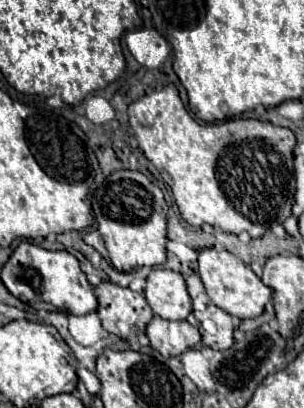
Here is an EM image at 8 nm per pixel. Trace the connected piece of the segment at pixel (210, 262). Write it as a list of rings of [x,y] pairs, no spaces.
[[[205,248],[199,254],[199,276],[205,284],[205,292],[209,300],[219,306],[221,310],[229,312],[231,316],[237,318],[257,318],[263,310],[265,304],[271,300],[273,290],[261,282],[261,278],[243,264],[241,258],[233,256],[227,250],[217,250],[217,248]]]

